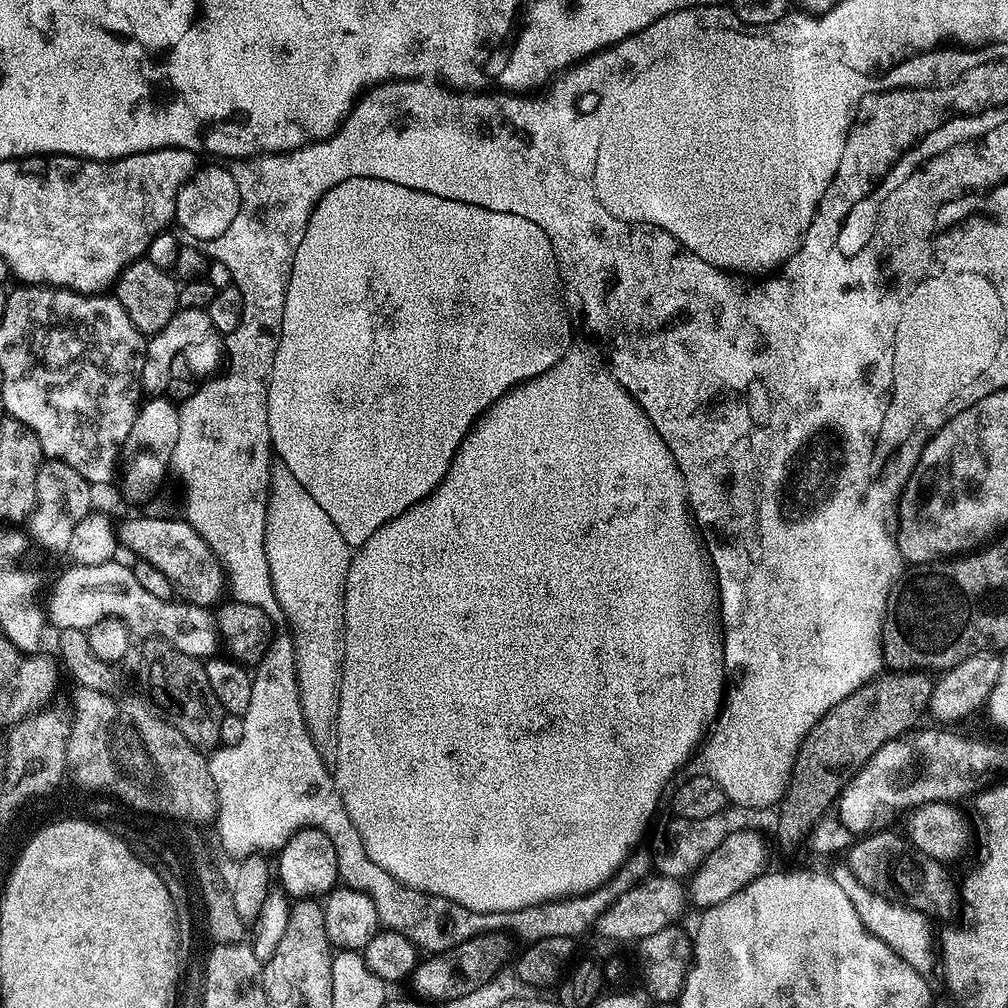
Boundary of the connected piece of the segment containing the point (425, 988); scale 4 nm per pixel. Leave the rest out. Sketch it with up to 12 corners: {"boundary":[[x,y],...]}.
{"boundary":[[484,932],[429,955],[410,978],[426,1002],[486,987],[513,937]]}

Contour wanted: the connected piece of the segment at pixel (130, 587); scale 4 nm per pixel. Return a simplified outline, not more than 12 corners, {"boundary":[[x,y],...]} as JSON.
{"boundary":[[74,564],[46,616],[87,630],[123,621],[199,660],[217,655],[211,609],[164,600],[131,565]]}

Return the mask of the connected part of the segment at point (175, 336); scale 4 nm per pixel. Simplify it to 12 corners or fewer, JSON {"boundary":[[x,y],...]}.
{"boundary":[[180,308],[147,337],[140,382],[164,394],[172,367],[208,378],[222,336],[207,311]]}

